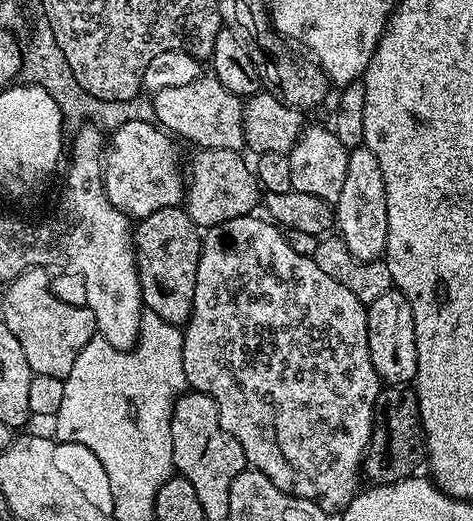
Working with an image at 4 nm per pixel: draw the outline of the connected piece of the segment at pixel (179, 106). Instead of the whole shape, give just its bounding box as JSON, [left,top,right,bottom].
[152,76,245,151]

